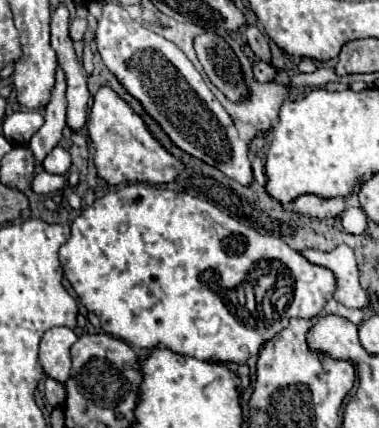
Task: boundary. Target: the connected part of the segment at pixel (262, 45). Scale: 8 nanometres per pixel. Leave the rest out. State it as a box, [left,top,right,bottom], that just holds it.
[246,27,272,63]

